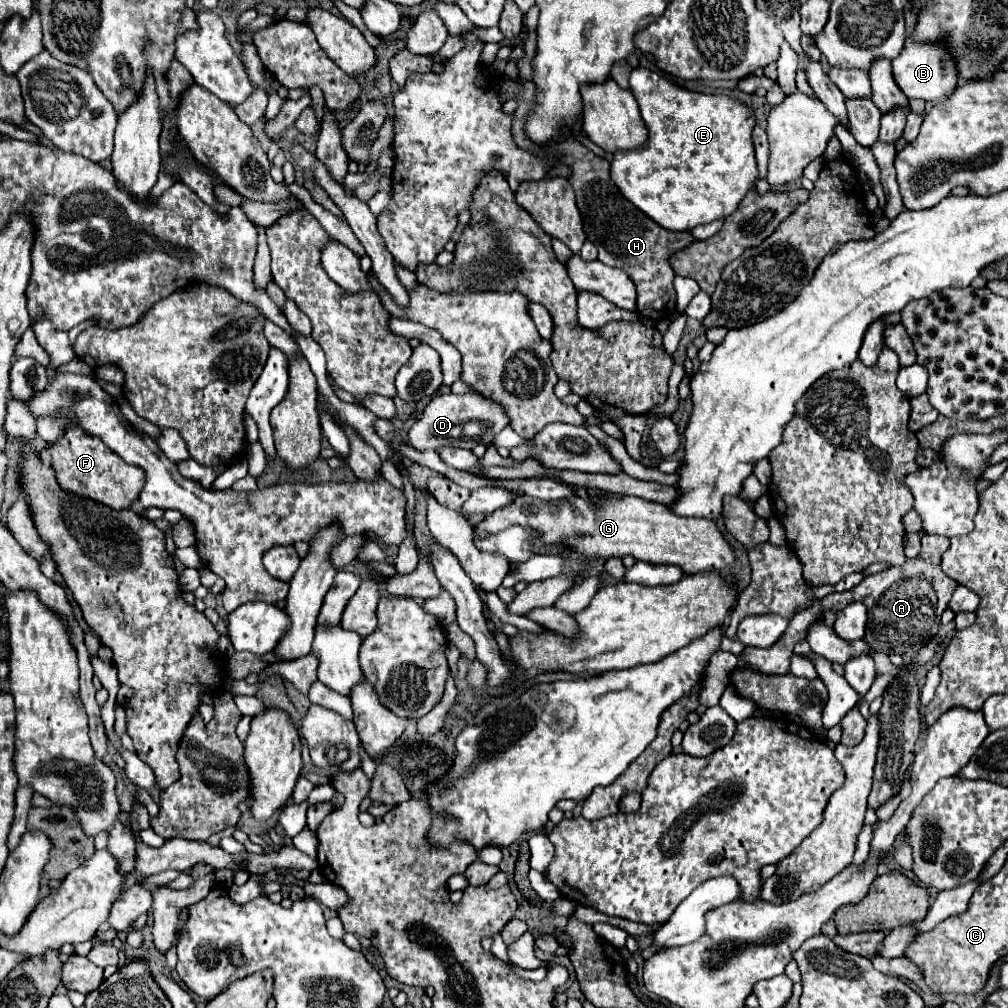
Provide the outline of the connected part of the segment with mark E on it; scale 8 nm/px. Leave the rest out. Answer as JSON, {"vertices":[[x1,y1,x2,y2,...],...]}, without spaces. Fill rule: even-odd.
{"vertices":[[634,68,632,74,630,74,630,90,632,94,636,96,638,104,640,104,640,110,642,110,642,118,650,130,650,136,648,136,648,142,632,152,618,152,614,156,614,162,612,162,612,170,610,170,610,176,612,180,616,182,616,186,620,188,620,192,636,206,640,208,644,214,648,214,654,222,658,222,660,226,664,226,666,230,674,230,674,232,688,232,692,230,694,226,698,224,708,224,708,222,714,222,718,218,726,218,730,216,738,204,742,202,742,198,746,196,748,190,754,188,756,184,756,178,758,178,758,166,756,166,756,156,754,156,754,144,752,144,752,130,756,126,756,118,754,118,754,110,750,106,746,106,742,100,738,98,730,98,726,94,702,94,702,92,692,92,692,90,686,90,686,88,680,88,676,86,674,82,666,80,664,76,656,74,656,72,650,72,646,68]]}

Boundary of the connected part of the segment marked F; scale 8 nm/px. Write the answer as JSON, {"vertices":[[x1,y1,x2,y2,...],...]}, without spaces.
{"vertices":[[68,426,64,436,48,450,52,454,52,468,62,490,90,498,94,502,102,502,104,506,114,510,130,508,138,500,138,494,144,486,144,470,126,464,120,456,112,454,112,450,108,450,108,446,100,442,100,438,88,434,86,430,80,430,80,426]]}

